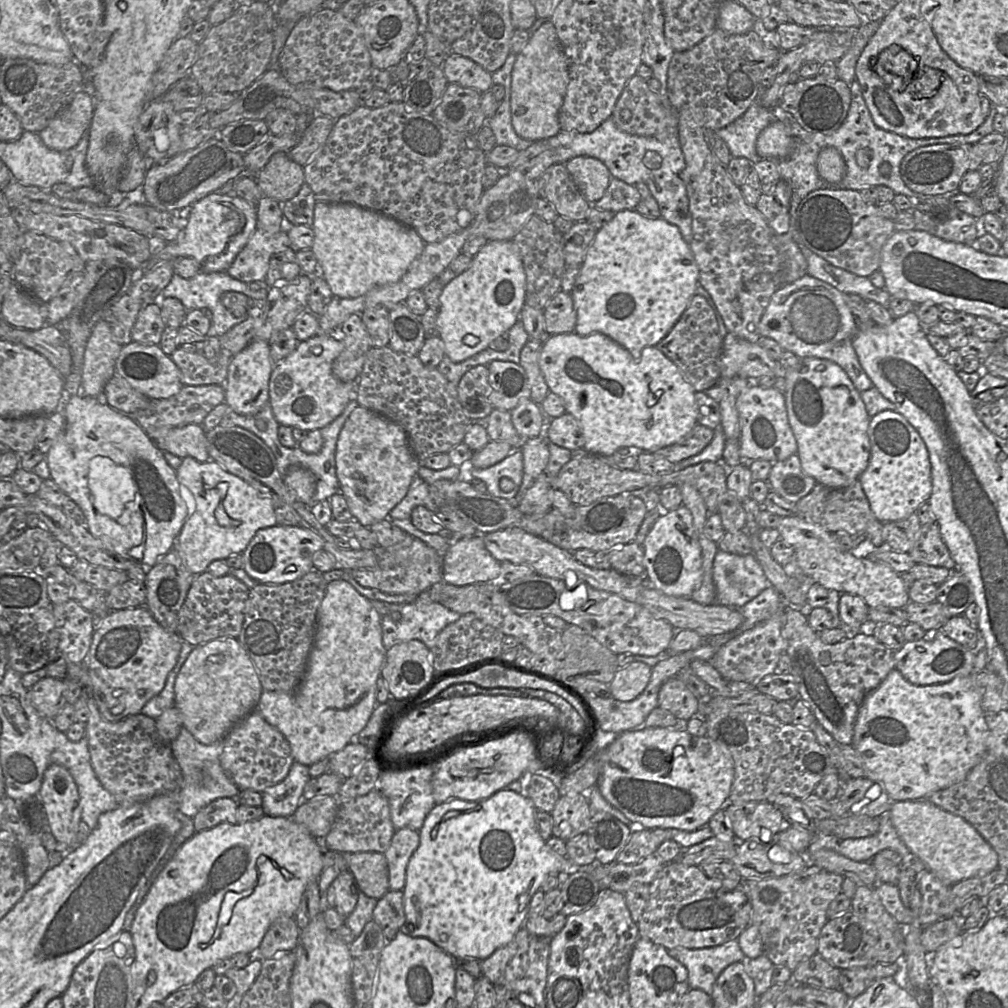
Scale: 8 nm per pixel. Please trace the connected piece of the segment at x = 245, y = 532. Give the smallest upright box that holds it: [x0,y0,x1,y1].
[175,456,278,575]

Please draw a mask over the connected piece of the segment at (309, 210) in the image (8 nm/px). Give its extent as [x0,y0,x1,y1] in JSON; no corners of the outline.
[281,182,316,227]

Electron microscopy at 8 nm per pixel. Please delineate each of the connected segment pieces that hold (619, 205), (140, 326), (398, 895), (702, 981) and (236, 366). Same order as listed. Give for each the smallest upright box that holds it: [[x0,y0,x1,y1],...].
[[591,177,641,212],[132,302,166,345],[373,890,405,942],[668,939,745,996],[224,339,274,415]]

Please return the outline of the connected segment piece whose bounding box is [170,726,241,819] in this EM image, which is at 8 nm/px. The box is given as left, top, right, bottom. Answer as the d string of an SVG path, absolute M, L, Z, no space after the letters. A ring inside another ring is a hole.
M183 726L177 738L170 743L170 746L183 775L181 789L179 790L180 812L193 819L199 810L217 799L237 798L241 790L227 776L220 763L223 741L209 745L203 744Z

